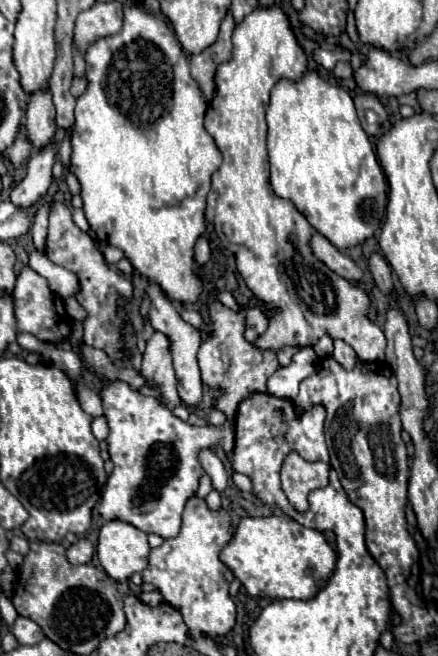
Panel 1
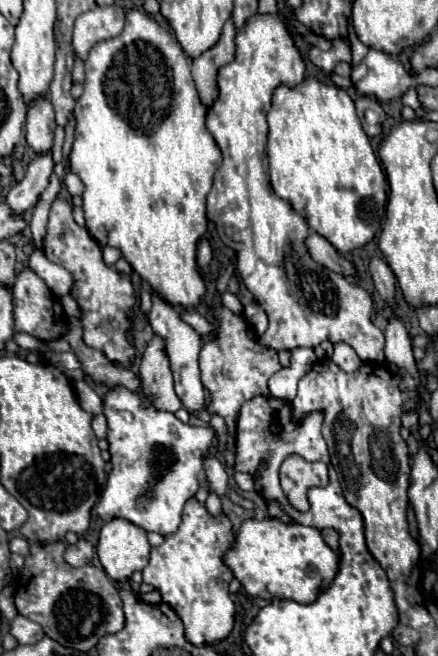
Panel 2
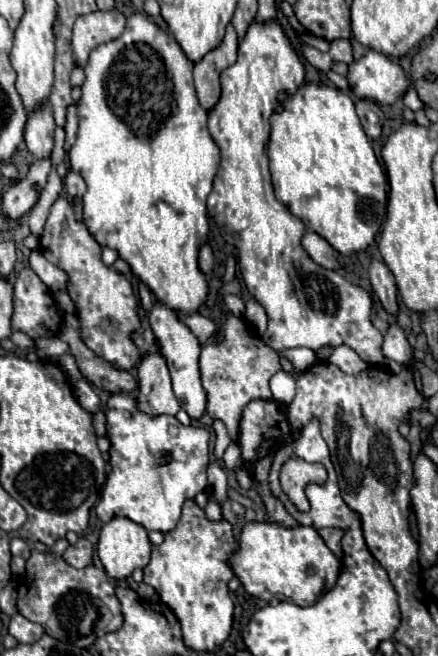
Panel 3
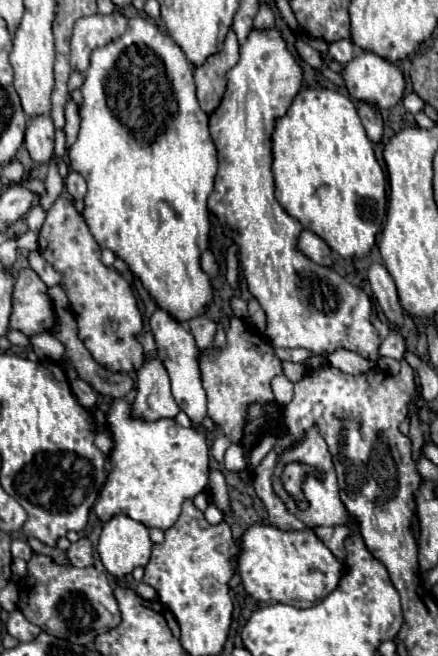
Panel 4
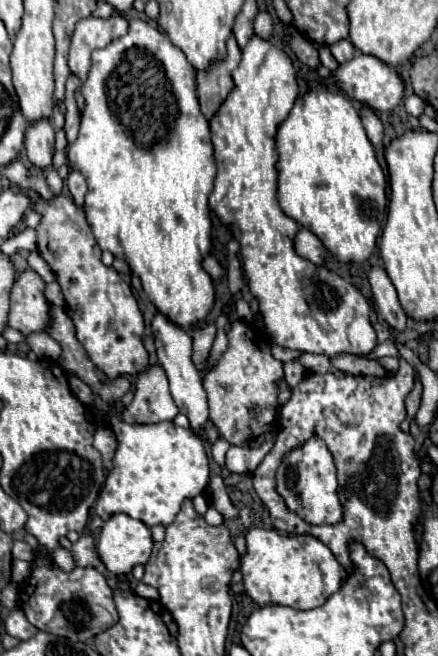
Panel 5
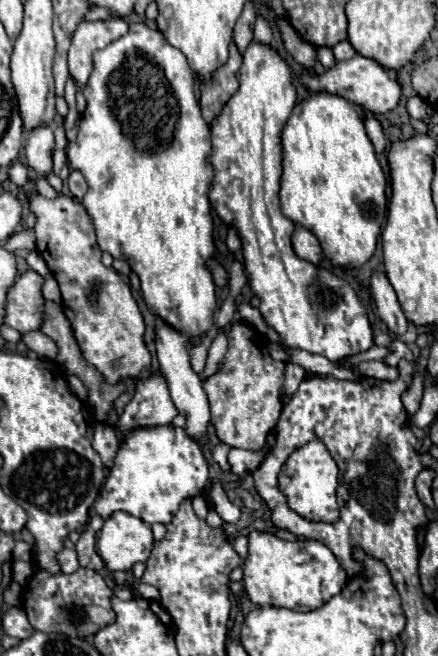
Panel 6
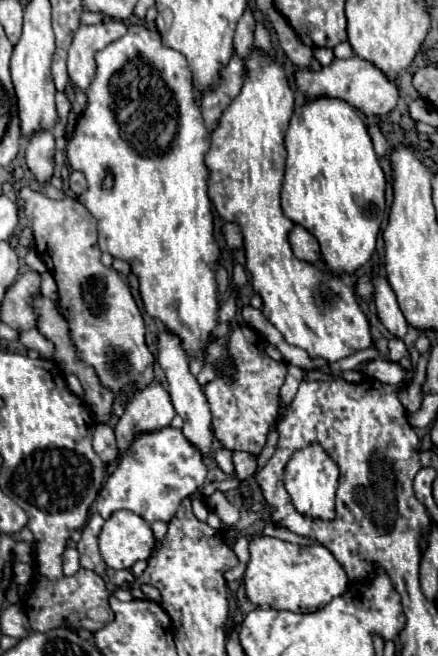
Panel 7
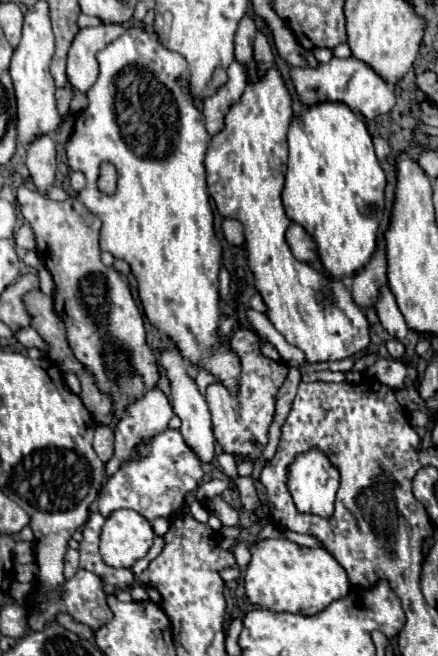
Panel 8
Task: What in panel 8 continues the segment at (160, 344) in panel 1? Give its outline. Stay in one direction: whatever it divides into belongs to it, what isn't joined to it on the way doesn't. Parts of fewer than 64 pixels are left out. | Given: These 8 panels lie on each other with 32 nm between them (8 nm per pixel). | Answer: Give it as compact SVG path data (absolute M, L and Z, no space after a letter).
M158 386L152 388L152 390L148 390L148 392L144 392L144 396L140 396L138 400L134 400L134 402L128 406L126 414L120 418L120 422L116 424L116 430L114 430L114 434L116 434L116 444L114 444L114 446L116 446L116 454L114 454L114 458L106 464L106 474L112 476L112 474L120 468L120 464L122 464L124 460L136 460L136 458L138 458L136 446L138 446L142 440L152 438L152 436L160 434L162 430L166 430L166 426L168 426L168 422L170 422L172 416L174 416L174 410L170 408L170 402L168 402L166 394L164 394Z

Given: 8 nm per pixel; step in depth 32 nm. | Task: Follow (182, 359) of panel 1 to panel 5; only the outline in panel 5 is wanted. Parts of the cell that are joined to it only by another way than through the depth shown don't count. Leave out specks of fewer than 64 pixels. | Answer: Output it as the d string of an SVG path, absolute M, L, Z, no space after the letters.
M156 312L154 318L152 318L152 334L154 334L154 340L156 340L158 360L160 360L162 368L168 374L168 380L170 380L172 398L174 398L176 406L180 408L180 412L184 412L188 416L192 430L200 432L204 422L208 420L208 402L206 402L206 392L202 388L202 376L192 362L192 334L188 334L178 324L170 322L160 312Z

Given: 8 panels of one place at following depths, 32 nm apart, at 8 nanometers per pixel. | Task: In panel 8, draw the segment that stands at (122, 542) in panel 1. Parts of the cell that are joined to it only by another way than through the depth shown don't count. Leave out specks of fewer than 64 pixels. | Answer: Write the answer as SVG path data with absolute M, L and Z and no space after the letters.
M116 510L110 518L106 518L100 534L100 554L102 560L112 568L132 568L132 564L144 558L154 542L154 530L144 516L134 510Z

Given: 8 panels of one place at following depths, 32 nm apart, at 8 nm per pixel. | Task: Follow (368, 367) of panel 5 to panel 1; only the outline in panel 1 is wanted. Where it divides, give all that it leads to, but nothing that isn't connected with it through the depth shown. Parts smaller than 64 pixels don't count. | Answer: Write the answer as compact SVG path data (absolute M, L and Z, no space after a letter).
M334 340L334 352L332 352L334 360L340 362L346 370L354 368L356 364L356 352L344 342L344 340Z

